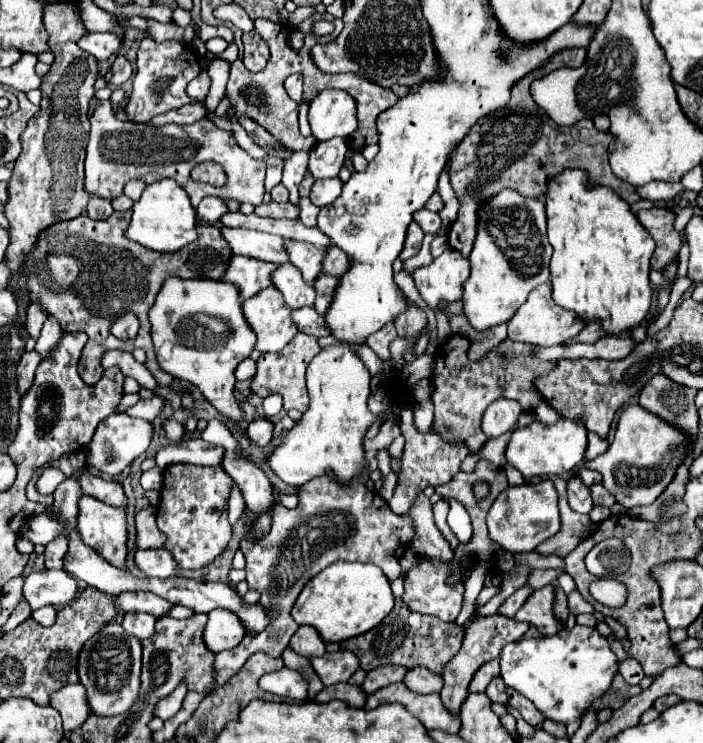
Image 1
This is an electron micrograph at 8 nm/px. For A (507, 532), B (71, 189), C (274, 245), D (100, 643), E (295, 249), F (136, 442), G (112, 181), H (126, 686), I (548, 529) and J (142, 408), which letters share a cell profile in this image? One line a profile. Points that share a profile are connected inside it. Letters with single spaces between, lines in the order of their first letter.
A I
B
C
D H
E
F
G
J

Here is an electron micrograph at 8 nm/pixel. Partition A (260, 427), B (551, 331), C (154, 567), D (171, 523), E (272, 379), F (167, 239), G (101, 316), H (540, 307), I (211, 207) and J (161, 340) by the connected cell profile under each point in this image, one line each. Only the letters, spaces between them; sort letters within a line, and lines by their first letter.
A
B H
C
D
E
F
G
I
J

